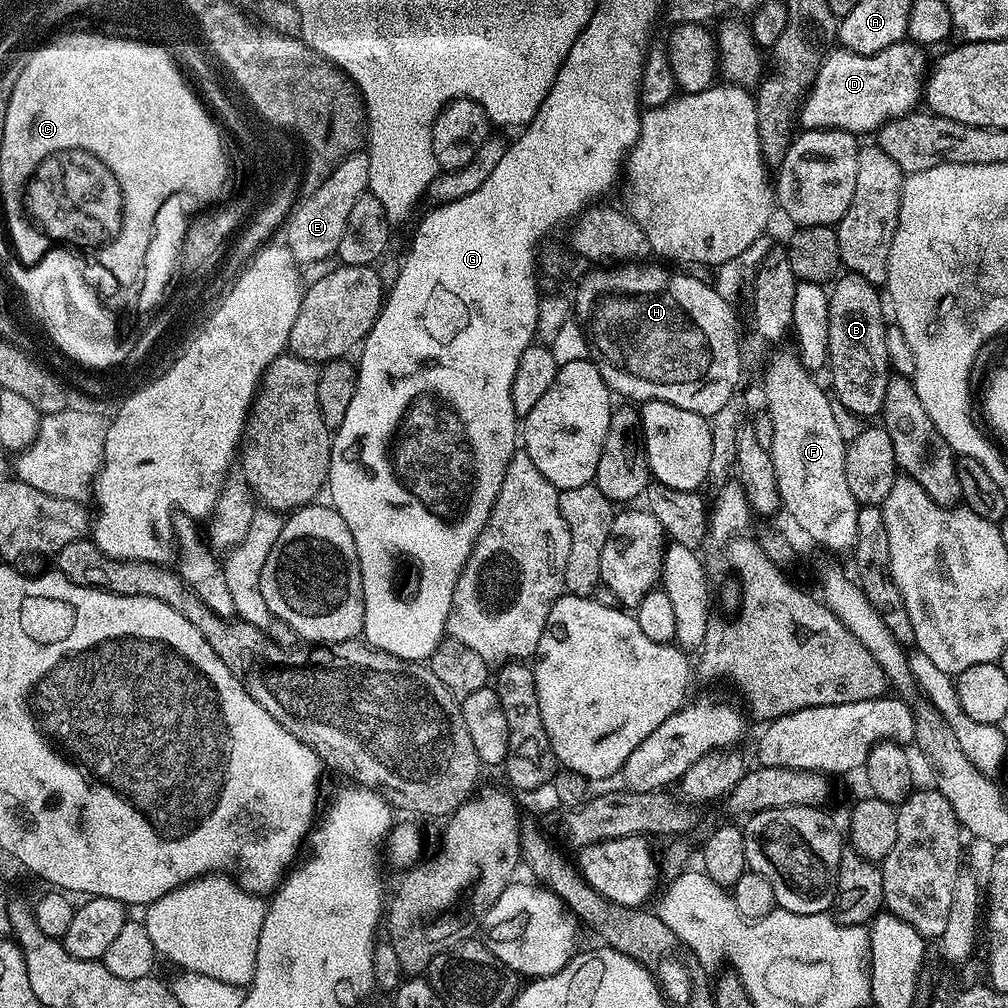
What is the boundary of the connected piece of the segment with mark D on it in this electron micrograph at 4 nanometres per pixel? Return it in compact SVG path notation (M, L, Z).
M901 42L894 46L886 46L886 50L878 50L869 56L847 50L833 50L820 63L816 76L812 79L799 109L798 124L801 129L810 128L840 128L843 132L861 134L875 133L881 124L894 119L895 116L905 116L917 107L922 96L922 79L926 74L923 51L911 42Z

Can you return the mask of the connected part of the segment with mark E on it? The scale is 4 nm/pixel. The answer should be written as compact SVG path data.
M367 155L347 156L322 182L318 190L303 197L295 205L286 221L286 246L292 251L297 264L307 266L316 264L327 256L336 256L338 242L342 242L342 230L346 230L346 218L350 218L350 209L354 207L354 202L358 202L361 194L368 191L369 178L370 162Z

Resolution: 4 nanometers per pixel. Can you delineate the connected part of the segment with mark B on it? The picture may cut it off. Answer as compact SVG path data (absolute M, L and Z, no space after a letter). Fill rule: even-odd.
M844 274L839 277L831 285L830 291L828 292L828 309L830 310L830 334L828 335L828 363L826 365L827 371L832 371L832 388L831 391L836 391L835 399L840 399L839 407L845 408L848 412L853 412L856 416L876 416L879 417L884 410L884 403L886 402L886 390L890 379L890 365L888 362L888 355L886 354L886 342L884 341L884 329L886 327L886 319L884 320L884 308L886 312L886 304L880 301L881 289L877 285L866 282L861 276L854 276L851 274Z

